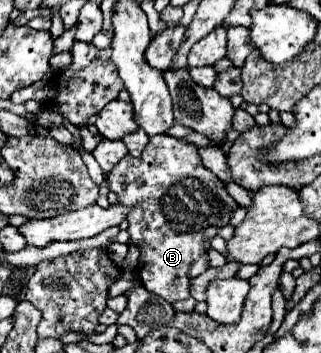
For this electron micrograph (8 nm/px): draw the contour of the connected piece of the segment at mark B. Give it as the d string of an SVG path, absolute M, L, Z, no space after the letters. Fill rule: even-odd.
M162 134L158 138L150 138L150 146L146 146L146 154L140 158L124 156L122 162L110 172L108 176L110 192L118 196L118 202L132 206L130 218L128 218L128 232L130 232L130 244L140 246L140 264L138 274L146 290L152 294L172 302L186 300L190 296L190 282L192 278L200 276L208 270L208 250L210 240L218 234L218 230L226 224L230 224L230 216L238 208L236 200L226 192L226 186L222 180L218 180L200 160L198 146Z

